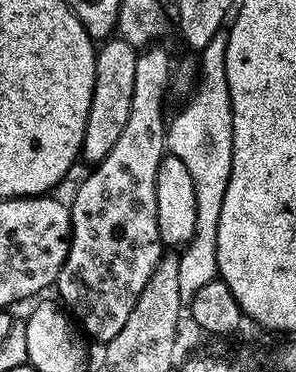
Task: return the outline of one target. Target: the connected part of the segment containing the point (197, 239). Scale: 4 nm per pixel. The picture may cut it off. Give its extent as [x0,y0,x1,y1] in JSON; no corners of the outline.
[165,30,233,302]

